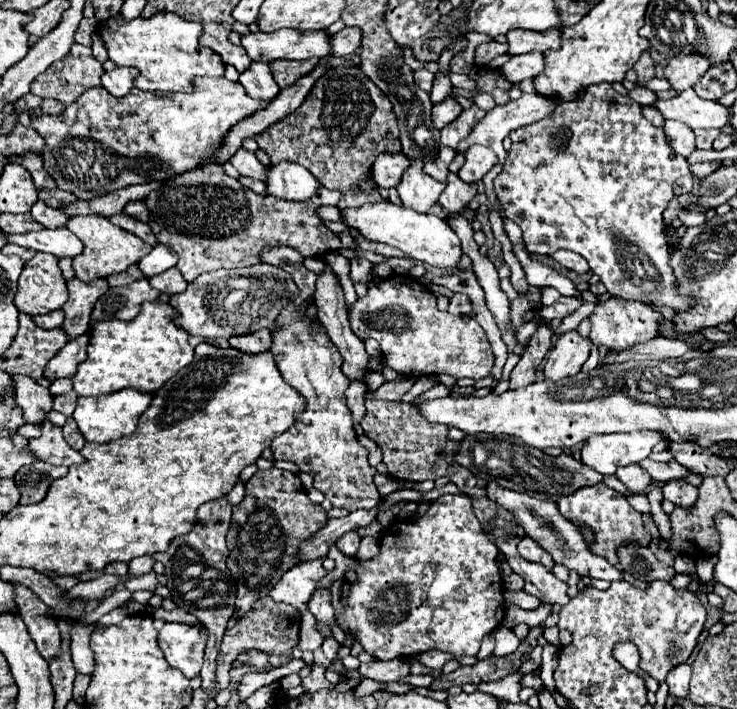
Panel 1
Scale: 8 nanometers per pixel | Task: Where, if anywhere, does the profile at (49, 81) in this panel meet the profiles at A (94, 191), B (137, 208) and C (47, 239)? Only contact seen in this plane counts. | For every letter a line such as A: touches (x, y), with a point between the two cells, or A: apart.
A: touches (82, 93)
B: apart
C: apart

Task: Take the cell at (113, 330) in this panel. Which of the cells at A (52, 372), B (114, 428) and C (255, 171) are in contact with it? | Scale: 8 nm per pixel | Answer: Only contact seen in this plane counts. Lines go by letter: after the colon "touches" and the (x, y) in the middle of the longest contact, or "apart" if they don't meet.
A: touches (85, 358)
B: touches (118, 391)
C: apart

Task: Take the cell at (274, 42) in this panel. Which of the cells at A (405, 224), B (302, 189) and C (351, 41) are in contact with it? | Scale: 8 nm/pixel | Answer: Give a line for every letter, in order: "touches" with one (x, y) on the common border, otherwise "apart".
A: apart
B: apart
C: touches (330, 46)

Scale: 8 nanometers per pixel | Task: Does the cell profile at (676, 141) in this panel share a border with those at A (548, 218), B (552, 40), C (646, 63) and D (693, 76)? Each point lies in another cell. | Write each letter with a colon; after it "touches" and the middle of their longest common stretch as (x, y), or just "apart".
A: touches (671, 146)
B: apart
C: apart
D: apart

